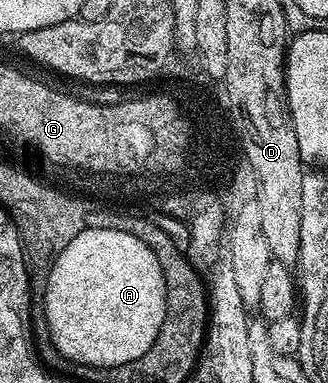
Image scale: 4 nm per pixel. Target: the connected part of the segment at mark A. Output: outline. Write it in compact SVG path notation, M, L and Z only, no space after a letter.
M85 228L59 253L44 279L51 342L66 360L80 365L124 365L152 348L164 324L165 280L158 257L136 236Z

